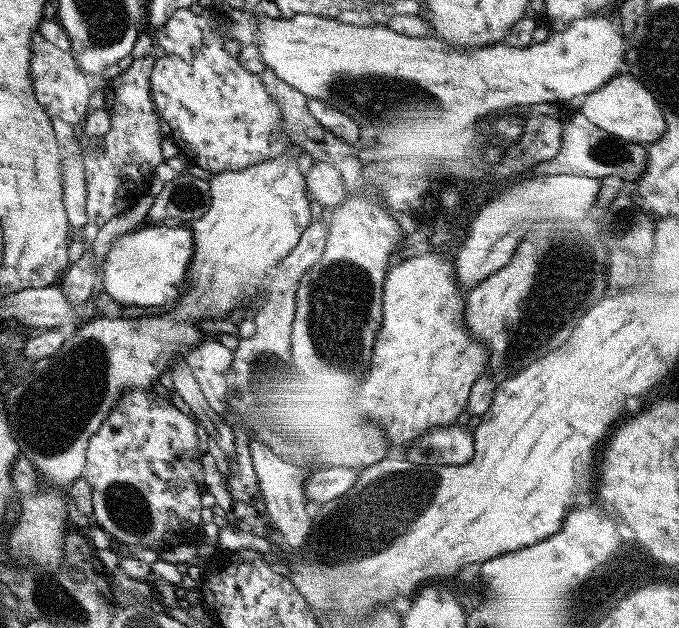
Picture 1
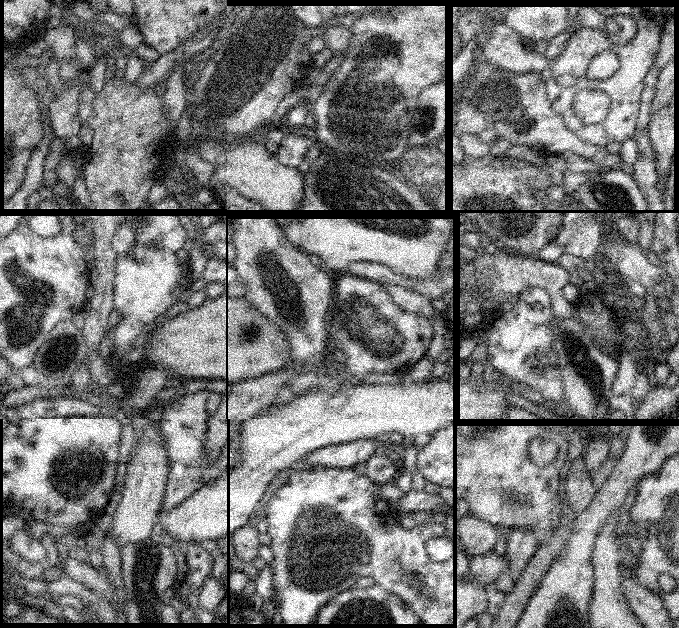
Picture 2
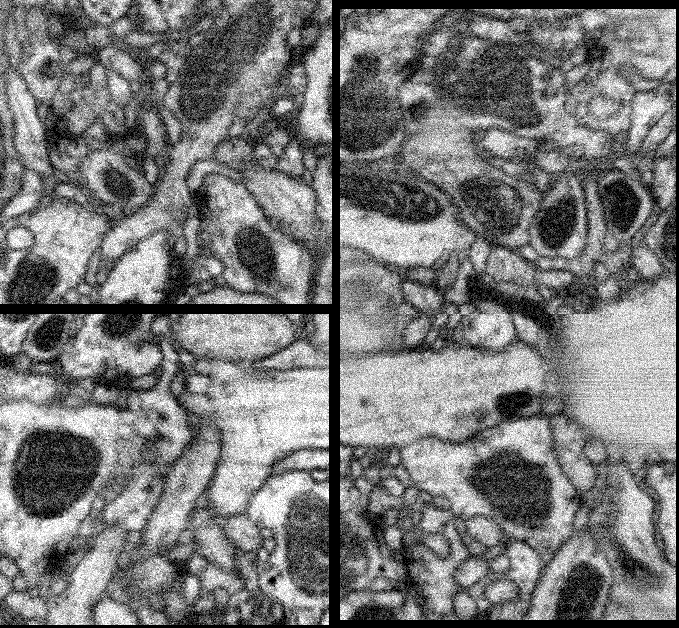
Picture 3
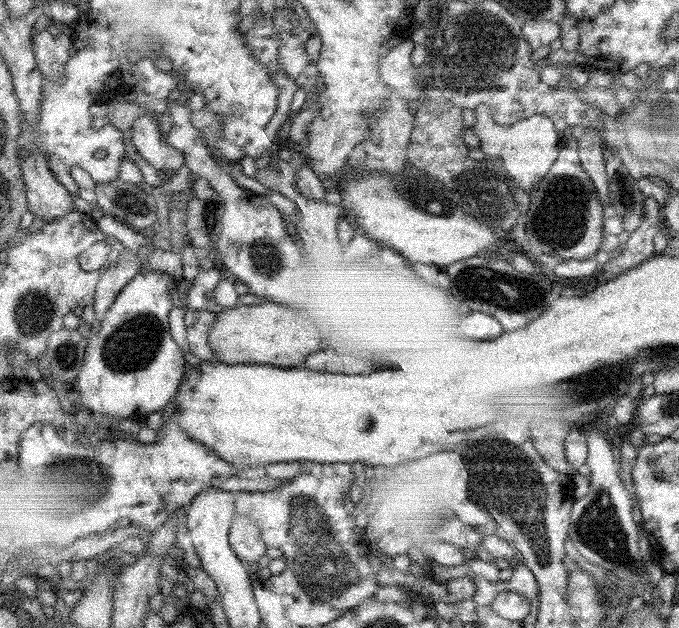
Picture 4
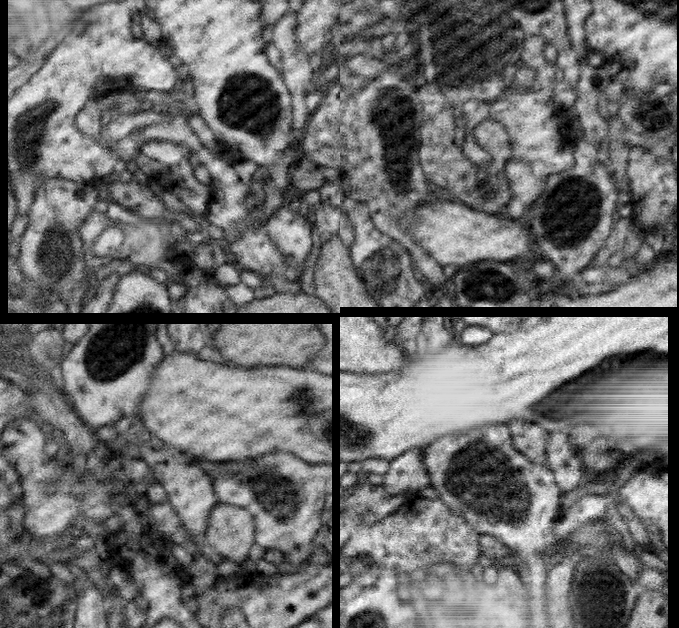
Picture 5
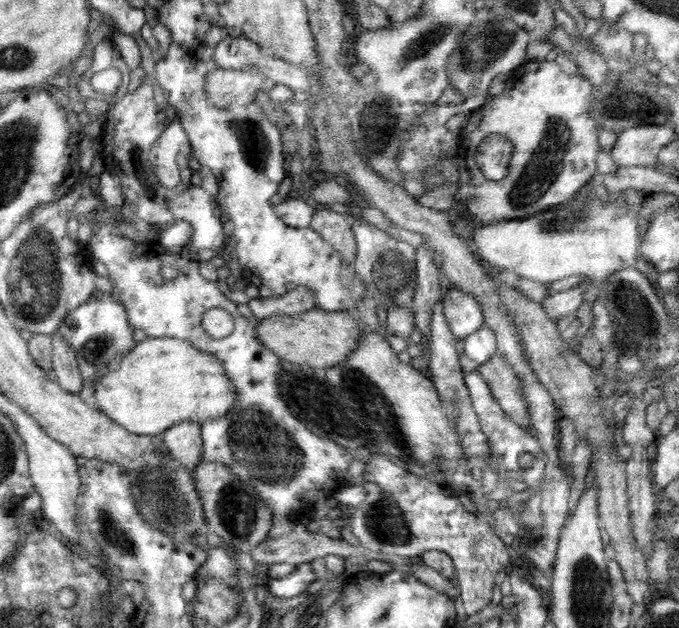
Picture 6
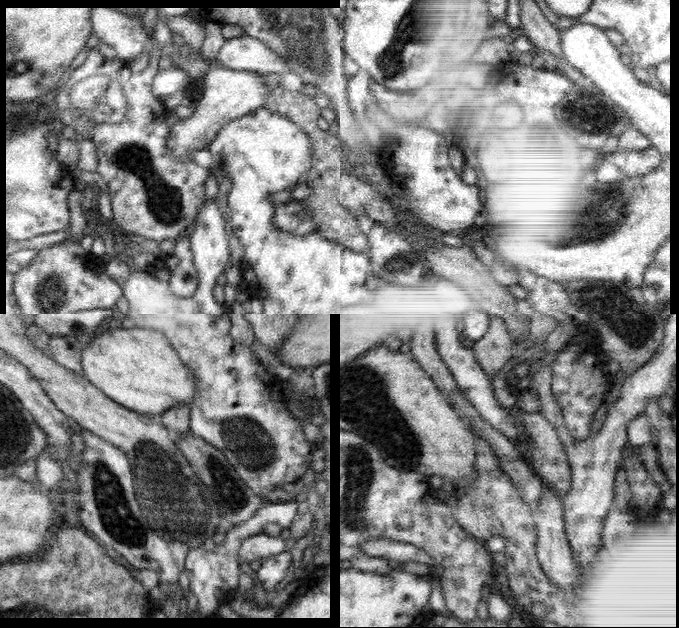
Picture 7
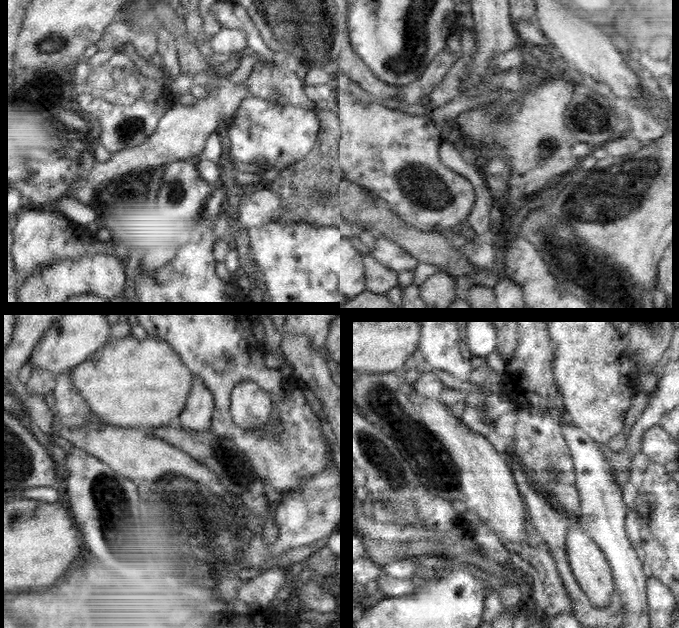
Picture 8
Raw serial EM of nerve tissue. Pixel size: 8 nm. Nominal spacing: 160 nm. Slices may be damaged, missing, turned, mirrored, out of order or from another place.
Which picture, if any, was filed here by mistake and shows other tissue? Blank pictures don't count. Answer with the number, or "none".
1

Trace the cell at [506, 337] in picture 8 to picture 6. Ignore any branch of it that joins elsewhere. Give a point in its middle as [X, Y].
[505, 388]

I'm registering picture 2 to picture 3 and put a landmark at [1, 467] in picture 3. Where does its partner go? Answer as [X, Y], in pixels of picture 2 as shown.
[29, 464]

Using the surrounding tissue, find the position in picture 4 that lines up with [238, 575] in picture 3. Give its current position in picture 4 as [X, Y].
[239, 594]

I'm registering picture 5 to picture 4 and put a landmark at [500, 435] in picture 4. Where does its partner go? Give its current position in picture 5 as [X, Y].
[494, 447]

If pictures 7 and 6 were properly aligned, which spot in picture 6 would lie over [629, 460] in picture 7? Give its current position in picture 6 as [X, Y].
[633, 454]

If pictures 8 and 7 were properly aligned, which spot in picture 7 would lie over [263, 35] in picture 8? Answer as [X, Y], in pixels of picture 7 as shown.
[264, 54]

